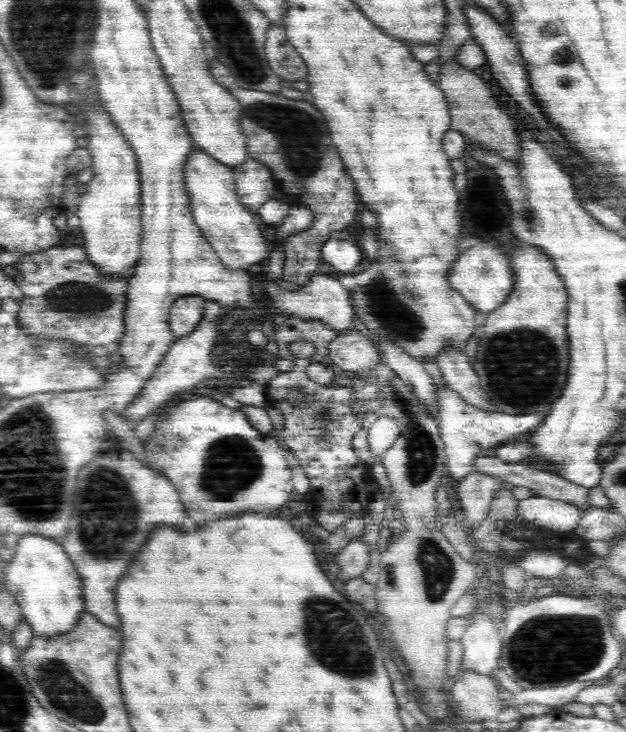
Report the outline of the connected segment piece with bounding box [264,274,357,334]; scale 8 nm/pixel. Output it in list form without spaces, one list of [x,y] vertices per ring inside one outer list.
[[[310,276],[310,280],[302,286],[302,290],[296,292],[288,292],[282,290],[280,286],[274,286],[274,282],[268,282],[264,285],[265,292],[268,292],[274,300],[274,316],[278,314],[296,314],[296,317],[309,320],[319,320],[326,327],[335,330],[336,332],[344,333],[346,330],[355,330],[354,324],[354,308],[350,304],[350,293],[346,292],[343,284],[339,280],[330,276]]]

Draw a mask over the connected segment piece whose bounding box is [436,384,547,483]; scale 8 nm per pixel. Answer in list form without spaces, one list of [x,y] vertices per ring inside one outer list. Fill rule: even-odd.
[[[447,384],[443,387],[437,387],[436,396],[436,419],[447,454],[446,474],[455,483],[462,482],[468,474],[472,474],[472,470],[475,470],[473,462],[476,457],[481,455],[482,450],[510,442],[522,432],[539,427],[547,415],[547,412],[544,412],[544,414],[510,416],[510,414],[502,414],[502,412],[484,411],[473,404],[468,404],[468,401],[465,401]]]

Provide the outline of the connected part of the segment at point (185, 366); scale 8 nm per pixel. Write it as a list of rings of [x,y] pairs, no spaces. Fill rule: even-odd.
[[[206,299],[202,320],[194,328],[194,332],[190,332],[188,336],[178,338],[173,342],[171,350],[167,352],[164,360],[157,366],[152,378],[146,382],[144,390],[140,392],[133,403],[125,408],[125,415],[122,415],[124,420],[130,421],[130,424],[134,426],[138,420],[148,418],[156,408],[160,408],[174,394],[178,394],[182,390],[190,390],[190,388],[198,386],[200,382],[204,382],[208,378],[220,376],[218,369],[212,365],[210,352],[212,352],[215,344],[214,340],[217,338],[218,319],[221,317],[222,307],[223,305],[218,301]]]

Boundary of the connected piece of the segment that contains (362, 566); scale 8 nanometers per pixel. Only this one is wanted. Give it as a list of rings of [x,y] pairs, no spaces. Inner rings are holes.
[[[362,537],[354,538],[346,548],[342,548],[337,554],[339,566],[336,569],[340,582],[363,577],[370,564],[370,552]]]

